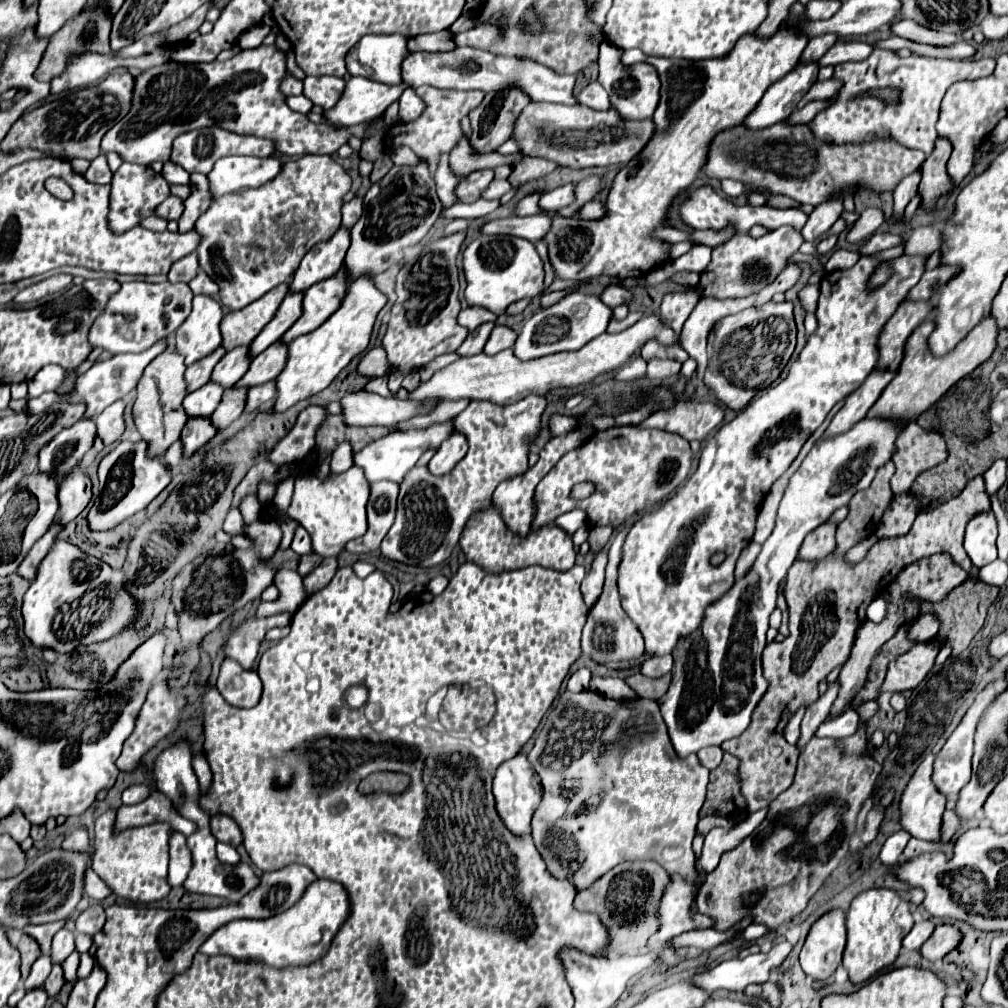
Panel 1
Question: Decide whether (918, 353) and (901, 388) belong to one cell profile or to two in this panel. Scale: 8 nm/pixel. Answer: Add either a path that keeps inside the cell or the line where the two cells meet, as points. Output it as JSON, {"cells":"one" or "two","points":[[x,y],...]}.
{"cells":"one","points":[[909,382]]}

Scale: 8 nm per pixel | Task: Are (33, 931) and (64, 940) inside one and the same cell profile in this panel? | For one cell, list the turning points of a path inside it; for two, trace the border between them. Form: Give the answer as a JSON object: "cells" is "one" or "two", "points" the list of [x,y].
{"cells":"two","points":[[50,955],[52,939],[55,937],[55,934],[59,932],[59,930],[62,930],[65,927]]}

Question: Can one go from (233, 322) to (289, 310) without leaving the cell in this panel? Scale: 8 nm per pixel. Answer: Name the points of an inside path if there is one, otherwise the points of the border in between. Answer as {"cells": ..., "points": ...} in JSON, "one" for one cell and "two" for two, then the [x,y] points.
{"cells":"two","points":[[250,345],[261,333],[261,330],[275,317],[281,302],[283,302],[285,296],[290,291]]}

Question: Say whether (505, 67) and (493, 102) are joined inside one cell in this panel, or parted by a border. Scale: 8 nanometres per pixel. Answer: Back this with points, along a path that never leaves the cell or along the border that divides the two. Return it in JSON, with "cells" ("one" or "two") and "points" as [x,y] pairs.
{"cells":"two","points":[[485,93],[490,91],[499,91],[503,88],[508,87],[519,87],[523,92],[526,92],[526,95],[529,95],[531,97],[532,101]]}

